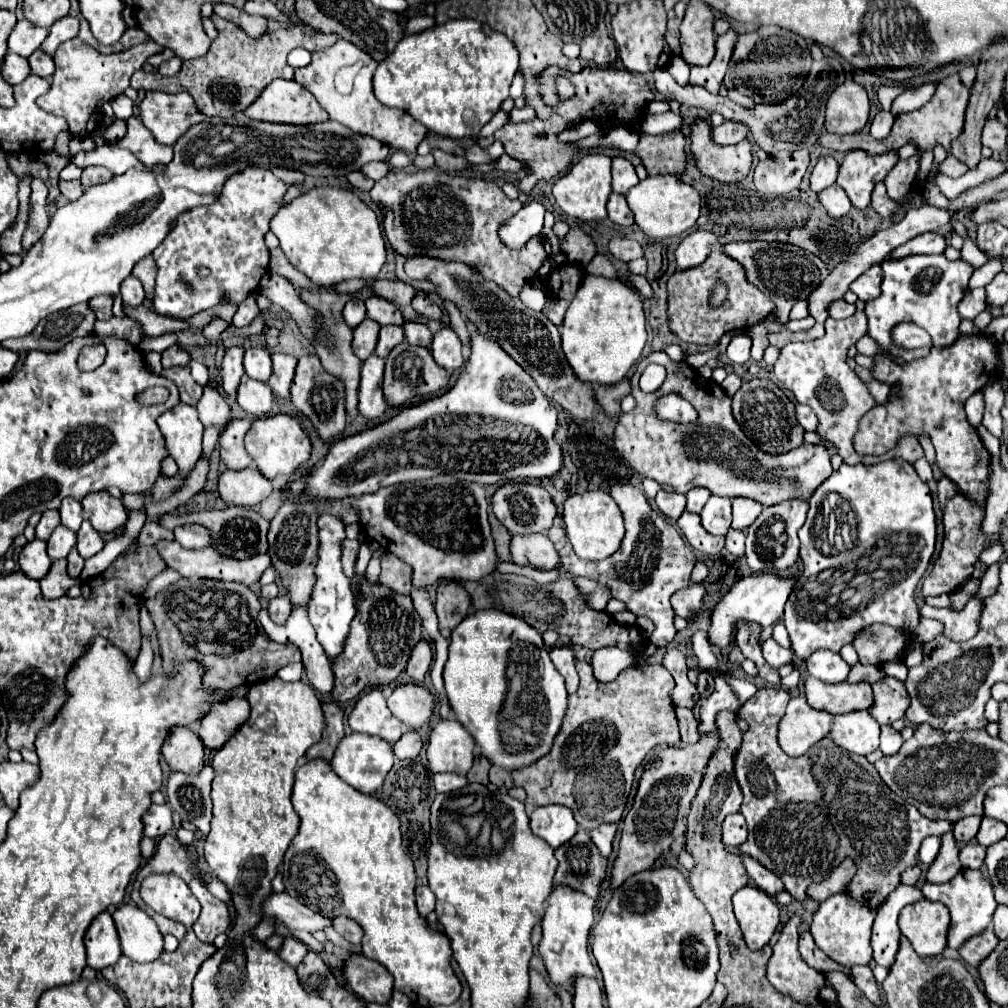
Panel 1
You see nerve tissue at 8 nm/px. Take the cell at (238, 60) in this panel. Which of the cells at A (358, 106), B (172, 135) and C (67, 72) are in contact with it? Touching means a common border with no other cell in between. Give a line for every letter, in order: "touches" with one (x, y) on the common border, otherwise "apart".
A: touches (326, 47)
B: touches (180, 92)
C: touches (130, 78)

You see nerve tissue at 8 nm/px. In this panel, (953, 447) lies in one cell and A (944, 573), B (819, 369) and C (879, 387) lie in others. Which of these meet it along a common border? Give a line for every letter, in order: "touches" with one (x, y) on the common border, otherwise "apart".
A: touches (969, 499)
B: touches (880, 454)
C: touches (881, 380)

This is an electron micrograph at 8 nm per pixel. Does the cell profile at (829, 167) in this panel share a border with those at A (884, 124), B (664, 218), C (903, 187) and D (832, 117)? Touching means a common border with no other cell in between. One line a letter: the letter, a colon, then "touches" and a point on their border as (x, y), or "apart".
A: apart
B: apart
C: apart
D: apart

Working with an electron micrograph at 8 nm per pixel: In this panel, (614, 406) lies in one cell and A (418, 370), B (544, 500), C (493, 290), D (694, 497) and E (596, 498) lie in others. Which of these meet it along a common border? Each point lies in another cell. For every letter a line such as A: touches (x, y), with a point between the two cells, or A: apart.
A: apart
B: apart
C: touches (595, 399)
D: apart
E: apart

